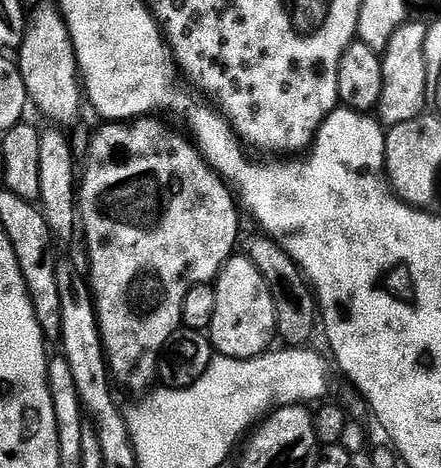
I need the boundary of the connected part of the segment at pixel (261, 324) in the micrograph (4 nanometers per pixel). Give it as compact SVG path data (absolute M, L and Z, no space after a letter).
M234 255L225 262L221 272L218 273L215 282L217 294L215 295L215 319L211 319L207 330L208 340L214 350L222 357L234 357L235 359L251 359L259 357L263 353L270 352L272 341L277 337L277 316L275 315L275 303L263 275L251 263L248 256Z

